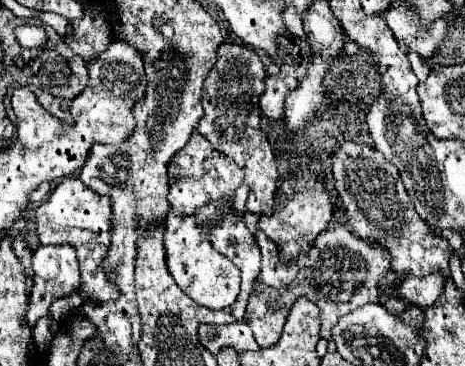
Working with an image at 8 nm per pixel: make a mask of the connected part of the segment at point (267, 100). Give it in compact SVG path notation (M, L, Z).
M291 55L285 57L285 63L281 65L277 75L269 75L265 79L265 93L261 95L261 111L269 119L281 119L283 109L285 109L285 97L291 89L299 85L297 73L295 73L297 63L293 61Z

